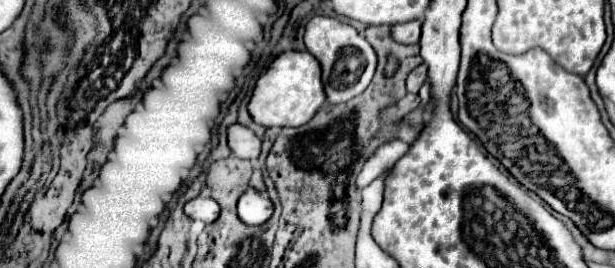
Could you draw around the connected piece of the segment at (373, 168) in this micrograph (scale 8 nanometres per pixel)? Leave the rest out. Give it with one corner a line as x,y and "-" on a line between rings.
388,139
382,145
378,145
378,149
372,153
372,157
366,161
362,173
356,177
356,185
358,187
366,187
370,185
376,177
384,175
388,169
392,169
392,165
408,151
408,145
400,139

